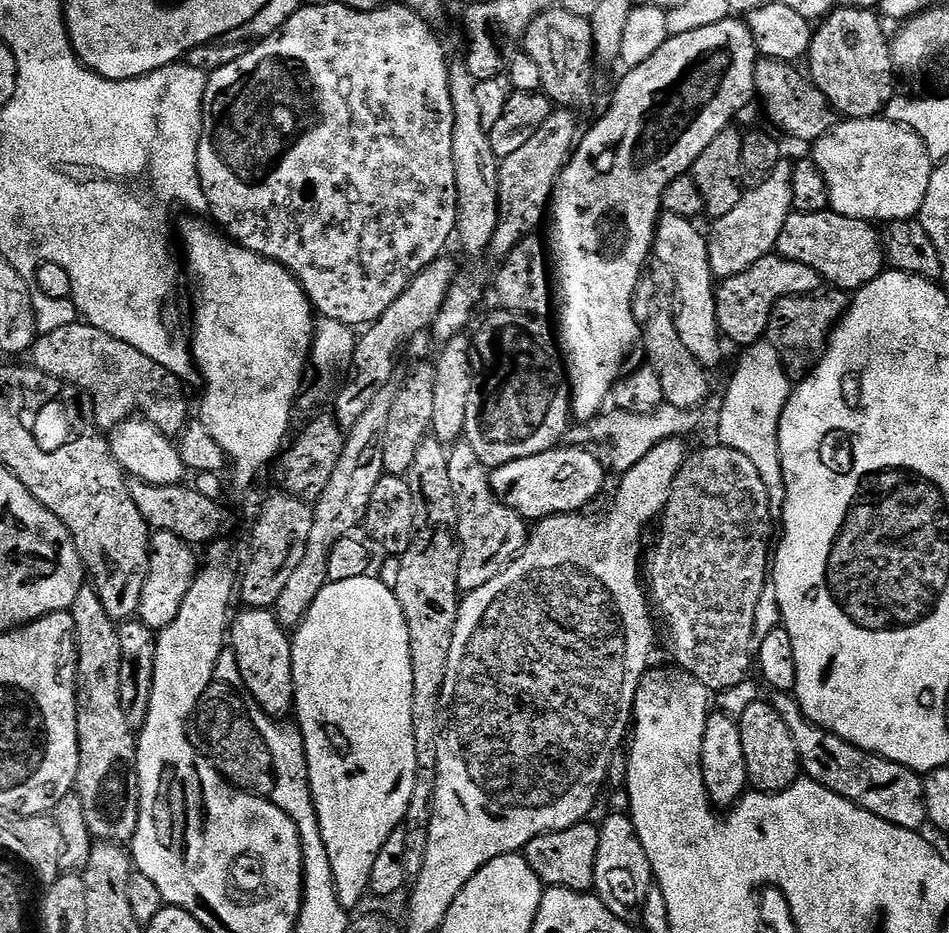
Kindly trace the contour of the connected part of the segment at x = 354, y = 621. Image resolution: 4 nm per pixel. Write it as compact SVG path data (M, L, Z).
M369 574L362 578L346 578L346 582L328 583L322 590L322 594L318 594L318 598L314 598L314 606L310 606L306 618L300 623L300 627L295 629L292 636L292 665L294 666L294 690L296 691L294 720L300 729L300 733L304 736L304 749L308 759L308 777L312 787L312 797L314 798L314 806L316 807L318 822L322 830L322 842L326 842L326 854L330 854L330 870L334 870L334 886L336 887L338 900L342 902L344 908L349 910L355 910L363 902L364 896L367 897L369 895L370 870L374 870L374 862L378 859L378 853L382 850L383 844L386 843L386 838L390 838L390 834L394 834L394 830L403 825L406 806L410 806L410 794L414 794L414 778L416 777L416 755L414 754L414 670L410 666L410 634L406 630L406 618L402 614L402 606L398 602L395 591L389 585L387 588L382 581L375 580L374 576Z

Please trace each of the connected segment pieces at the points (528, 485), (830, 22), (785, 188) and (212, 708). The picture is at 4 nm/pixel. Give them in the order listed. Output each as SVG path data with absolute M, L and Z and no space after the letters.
M557 446L530 458L506 462L491 469L494 494L529 522L579 513L604 488L605 465L600 465L599 458L590 451L587 447Z
M837 6L819 21L818 27L812 33L812 45L806 57L807 75L816 88L822 90L822 94L833 109L839 115L841 112L841 117L850 120L879 117L897 91L890 36L889 33L884 33L883 26L885 27L881 17L873 10Z
M781 162L768 179L761 184L749 187L743 198L730 210L730 214L715 221L716 229L707 237L708 257L713 277L725 280L742 270L750 270L754 262L776 252L778 234L786 226L786 218L791 216L792 207L792 164Z
M213 682L204 691L188 722L188 737L194 747L220 771L228 783L251 796L271 797L276 771L270 750L252 721L252 713L245 697L236 693L231 684Z

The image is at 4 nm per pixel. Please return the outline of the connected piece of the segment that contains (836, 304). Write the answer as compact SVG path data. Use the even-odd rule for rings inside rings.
M821 290L810 296L787 296L779 300L770 314L766 339L778 350L784 367L799 374L815 369L824 355L832 329L848 312L849 303L849 293L844 290Z

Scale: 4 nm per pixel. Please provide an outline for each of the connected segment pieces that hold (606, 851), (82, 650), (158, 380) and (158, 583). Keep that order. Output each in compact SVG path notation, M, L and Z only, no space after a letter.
M605 815L604 824L599 825L598 858L594 862L595 895L599 896L616 916L631 917L631 912L639 913L654 889L654 877L650 858L642 850L638 830L634 828L631 815Z
M94 590L80 592L78 598L74 598L70 611L76 627L77 730L81 752L74 790L82 798L82 806L86 810L86 826L90 826L92 837L100 842L124 846L132 841L138 830L140 783L136 773L138 736L130 722L126 722L126 714L122 714L122 646L116 633L118 624L110 618L110 614L106 614L106 606L102 606L102 598Z
M66 322L62 326L58 326L58 330L37 335L36 341L30 349L31 367L51 370L60 377L63 383L72 385L81 393L89 392L92 395L92 404L96 407L97 426L95 425L95 427L97 429L114 429L124 420L133 419L137 414L143 413L145 417L156 423L165 436L179 437L190 422L188 396L184 393L185 381L170 374L170 370L158 366L158 362L154 362L154 358L146 358L146 354L142 354L142 350L134 350L134 346L126 346L126 342L122 342L118 338L110 338L110 334L106 334L106 330L98 330L93 324L87 322L79 323Z
M158 531L151 533L150 551L148 553L148 577L146 578L146 586L142 590L142 602L140 603L138 618L153 630L170 626L170 622L174 622L174 618L178 618L178 610L182 610L182 602L186 602L186 594L190 594L198 571L198 556L196 560L196 556L192 552L195 552L193 545L186 543L182 538L178 538L178 534Z

